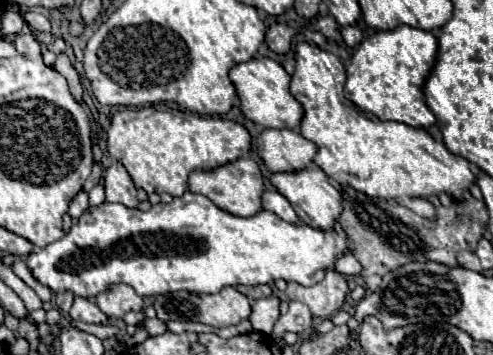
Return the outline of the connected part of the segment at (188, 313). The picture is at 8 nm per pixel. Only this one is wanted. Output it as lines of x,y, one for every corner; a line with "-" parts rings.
226,286
218,294
190,294
190,292
174,292
154,298
154,308
160,320
178,320
178,322
202,322
214,328
234,326
246,320
252,312
250,298
240,294
236,288

